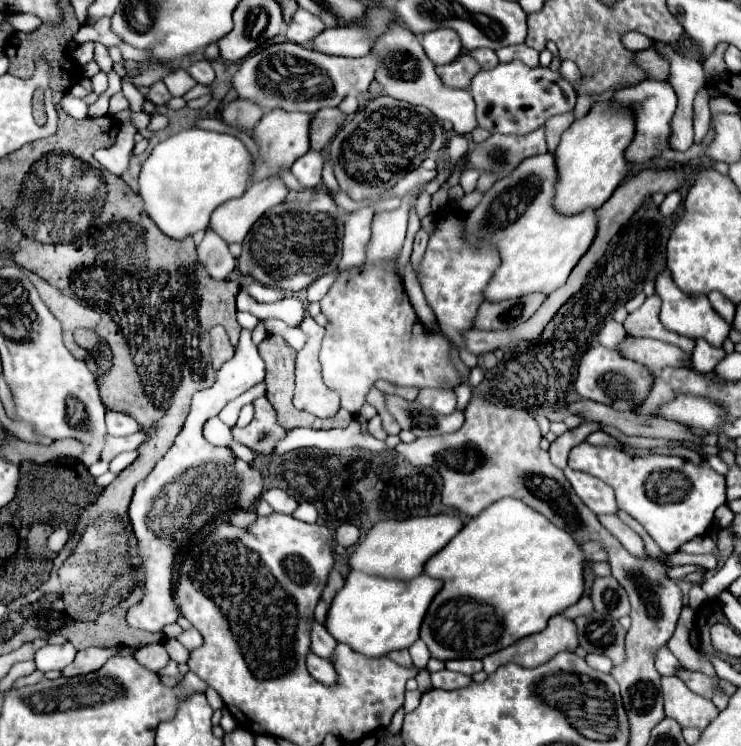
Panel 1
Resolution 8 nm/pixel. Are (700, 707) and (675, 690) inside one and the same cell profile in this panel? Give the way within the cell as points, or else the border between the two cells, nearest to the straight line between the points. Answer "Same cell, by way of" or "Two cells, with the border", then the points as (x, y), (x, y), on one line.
Same cell, by way of (683, 706)

